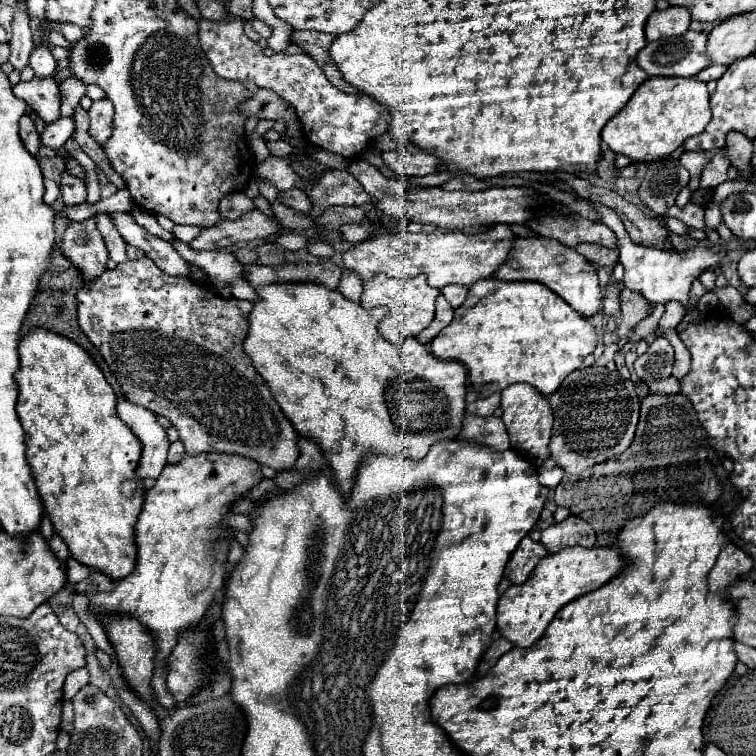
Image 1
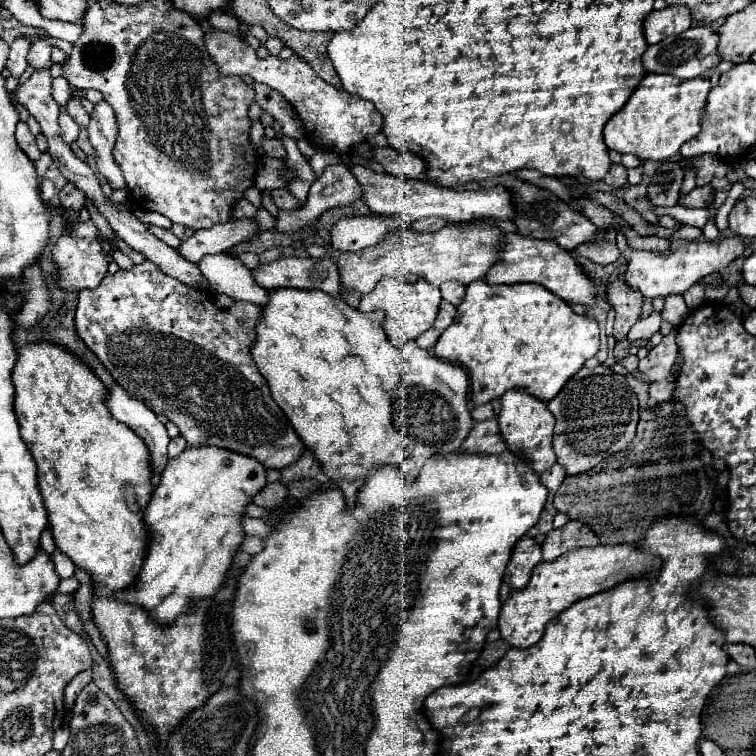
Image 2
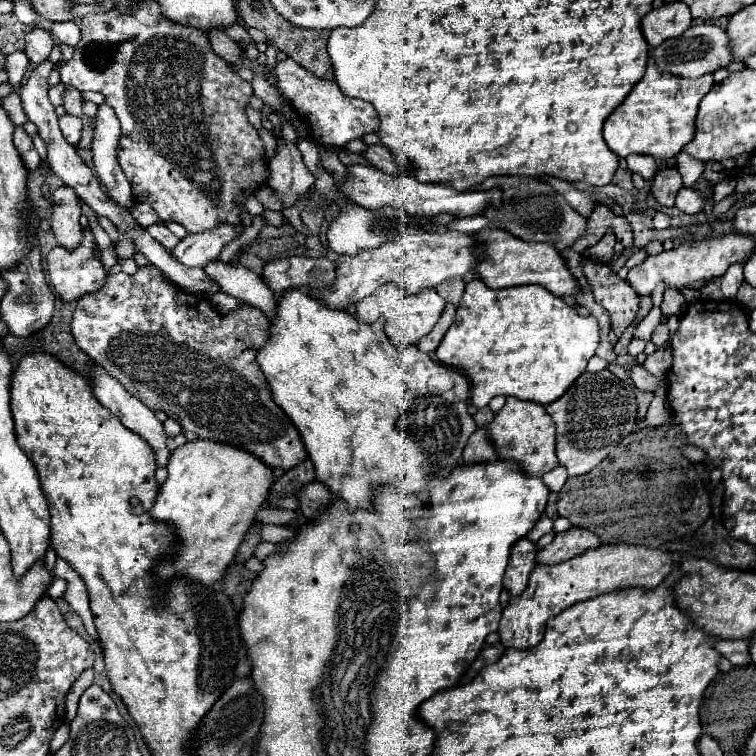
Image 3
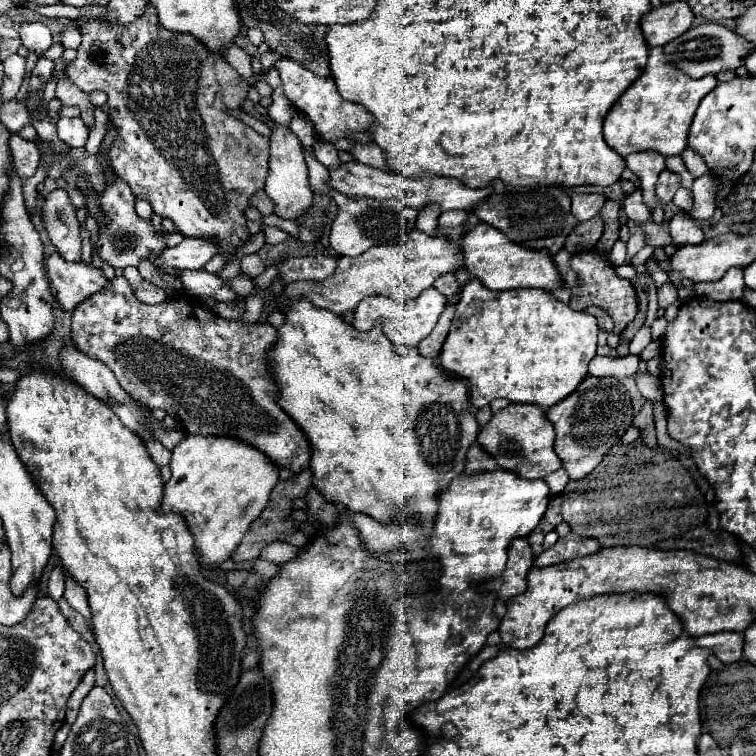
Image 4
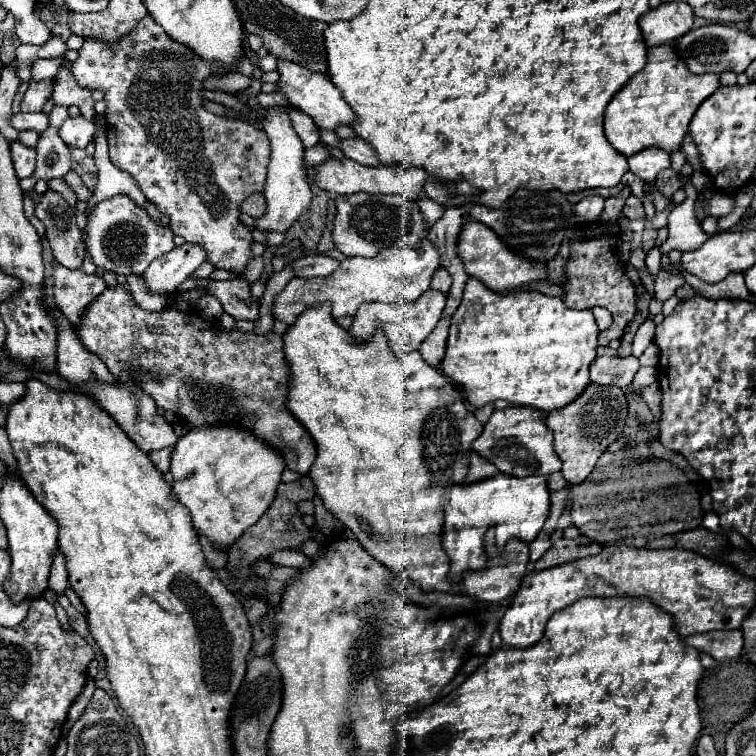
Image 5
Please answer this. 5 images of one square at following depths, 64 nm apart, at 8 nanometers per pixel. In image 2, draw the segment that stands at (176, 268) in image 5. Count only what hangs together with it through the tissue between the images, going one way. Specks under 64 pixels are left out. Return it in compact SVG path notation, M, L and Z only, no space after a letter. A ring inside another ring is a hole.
M254 218L228 220L224 224L214 224L208 230L196 230L192 238L178 246L178 252L190 260L198 262L206 254L220 254L238 242L250 240L260 234L260 226Z

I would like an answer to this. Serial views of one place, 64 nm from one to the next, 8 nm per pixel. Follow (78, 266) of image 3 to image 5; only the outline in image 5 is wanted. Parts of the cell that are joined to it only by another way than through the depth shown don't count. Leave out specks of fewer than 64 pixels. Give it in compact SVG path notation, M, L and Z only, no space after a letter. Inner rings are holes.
M56 260L52 262L54 272L54 300L60 312L76 326L86 306L106 288L106 282L98 274L86 274L84 270L68 270Z

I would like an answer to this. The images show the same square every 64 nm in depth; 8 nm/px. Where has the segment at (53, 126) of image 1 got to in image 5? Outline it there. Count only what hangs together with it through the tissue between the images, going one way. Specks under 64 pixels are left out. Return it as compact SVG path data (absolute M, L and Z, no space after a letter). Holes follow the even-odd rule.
M82 116L78 118L66 118L64 124L60 126L58 134L60 138L70 146L70 148L86 148L86 144L92 140L96 132L94 122L84 120Z

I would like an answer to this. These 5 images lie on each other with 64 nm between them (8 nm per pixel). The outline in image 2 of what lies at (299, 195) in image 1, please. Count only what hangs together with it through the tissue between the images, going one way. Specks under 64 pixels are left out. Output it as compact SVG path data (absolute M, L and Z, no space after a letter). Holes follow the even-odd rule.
M288 188L270 190L270 194L272 194L272 198L274 198L274 202L276 202L276 206L280 210L296 210L296 208L300 208L300 200Z

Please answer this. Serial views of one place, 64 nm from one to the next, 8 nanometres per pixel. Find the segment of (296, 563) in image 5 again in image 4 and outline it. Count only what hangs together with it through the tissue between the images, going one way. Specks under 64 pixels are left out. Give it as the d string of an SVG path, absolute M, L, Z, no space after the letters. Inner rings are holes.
M272 542L272 544L268 544L268 548L264 548L260 552L260 558L276 562L276 564L282 564L286 560L292 560L296 554L298 554L296 546L286 544L286 542Z

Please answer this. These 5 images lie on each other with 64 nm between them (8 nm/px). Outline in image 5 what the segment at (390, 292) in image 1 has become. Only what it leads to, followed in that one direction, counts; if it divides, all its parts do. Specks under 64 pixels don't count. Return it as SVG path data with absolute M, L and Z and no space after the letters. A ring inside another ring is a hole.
M428 288L426 292L422 292L422 296L414 302L396 302L396 304L386 304L386 302L366 302L358 308L356 316L354 316L354 322L350 326L350 334L356 338L356 340L366 340L368 336L374 334L376 326L380 324L380 328L384 330L388 342L390 342L390 348L394 350L396 356L404 356L412 350L418 350L420 344L426 340L426 336L434 330L436 322L440 320L442 316L442 302L446 304L446 296L442 296L442 292L436 292L434 288Z

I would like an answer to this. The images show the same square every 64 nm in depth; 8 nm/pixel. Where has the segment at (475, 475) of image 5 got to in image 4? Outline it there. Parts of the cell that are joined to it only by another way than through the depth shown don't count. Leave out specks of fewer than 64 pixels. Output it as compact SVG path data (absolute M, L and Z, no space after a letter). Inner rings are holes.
M474 442L466 454L466 466L464 466L464 472L466 474L472 474L472 472L488 472L488 470L494 470L498 468L498 462L484 450L480 448L478 442Z

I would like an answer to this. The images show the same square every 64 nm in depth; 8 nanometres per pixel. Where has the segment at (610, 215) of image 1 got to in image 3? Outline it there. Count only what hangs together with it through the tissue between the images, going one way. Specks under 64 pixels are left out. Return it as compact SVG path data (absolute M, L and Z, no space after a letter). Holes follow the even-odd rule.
M726 234L720 238L706 238L706 240L692 240L684 242L678 248L664 250L658 256L646 256L642 264L628 270L628 282L640 296L650 296L658 284L668 288L686 288L698 280L710 280L714 276L722 276L726 268L734 262L744 262L754 248L754 238L742 234Z

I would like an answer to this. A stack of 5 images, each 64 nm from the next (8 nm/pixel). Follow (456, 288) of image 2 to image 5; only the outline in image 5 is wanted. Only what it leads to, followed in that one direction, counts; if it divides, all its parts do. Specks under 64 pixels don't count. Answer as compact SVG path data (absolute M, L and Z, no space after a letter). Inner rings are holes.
M440 268L440 270L434 274L434 278L432 278L432 288L438 290L438 292L448 294L450 284L452 284L452 278L450 278L450 274L448 274L444 268Z

